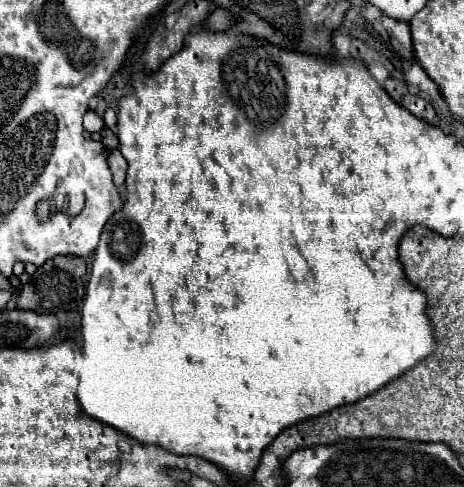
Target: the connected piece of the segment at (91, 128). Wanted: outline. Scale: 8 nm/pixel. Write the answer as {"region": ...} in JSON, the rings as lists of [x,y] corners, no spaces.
{"region":[[[88,110],[86,116],[84,116],[84,128],[86,128],[88,132],[100,132],[100,130],[104,128],[104,120],[102,120],[96,112]]]}

